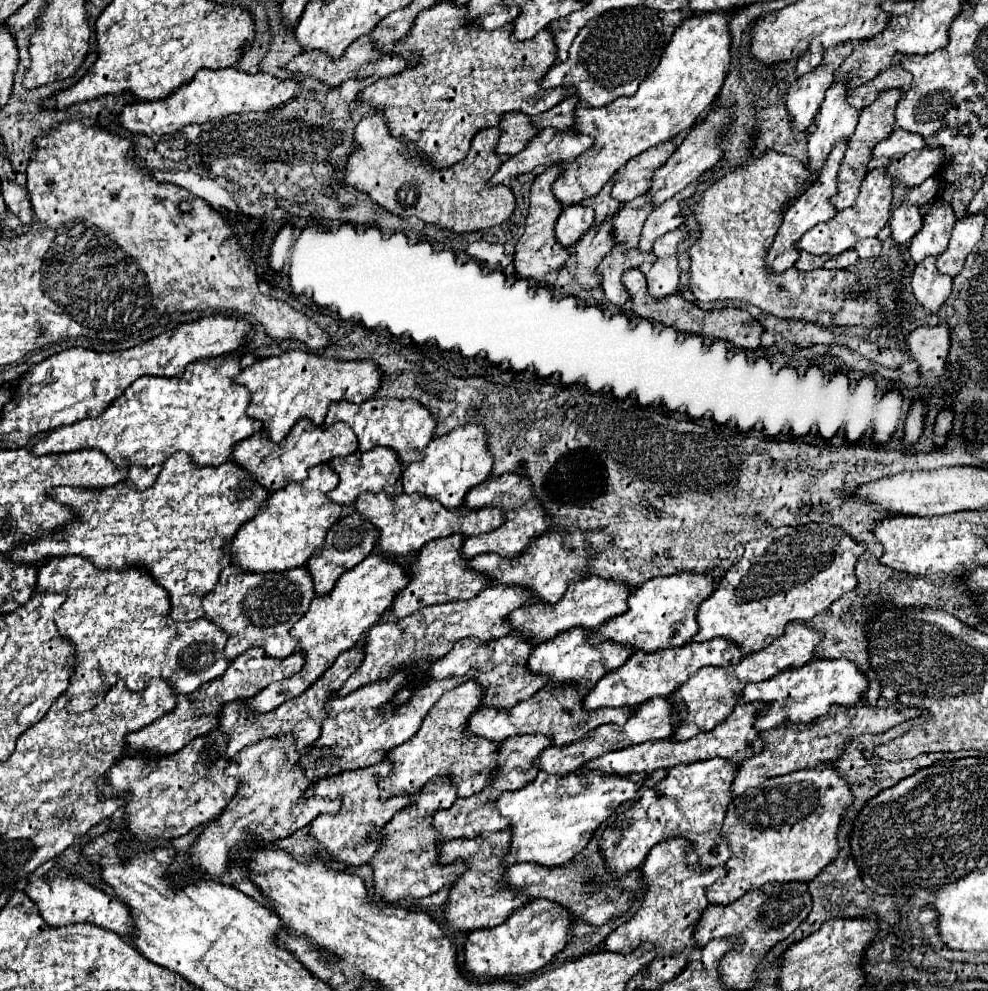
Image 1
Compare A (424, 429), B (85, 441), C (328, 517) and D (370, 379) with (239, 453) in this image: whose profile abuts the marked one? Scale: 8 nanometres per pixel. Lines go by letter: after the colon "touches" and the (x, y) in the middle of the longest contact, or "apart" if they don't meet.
A: touches (349, 426)
B: touches (240, 441)
C: touches (299, 481)
D: touches (289, 431)

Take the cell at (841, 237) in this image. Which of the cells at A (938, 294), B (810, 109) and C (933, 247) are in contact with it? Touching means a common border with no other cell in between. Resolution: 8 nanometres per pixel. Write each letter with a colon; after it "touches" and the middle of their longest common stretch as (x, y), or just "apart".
A: apart
B: apart
C: apart

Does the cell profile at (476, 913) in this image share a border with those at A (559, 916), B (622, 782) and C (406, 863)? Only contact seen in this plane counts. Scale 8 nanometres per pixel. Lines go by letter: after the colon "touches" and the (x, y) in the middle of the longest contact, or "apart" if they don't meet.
A: touches (499, 923)
B: touches (507, 849)
C: touches (450, 864)

